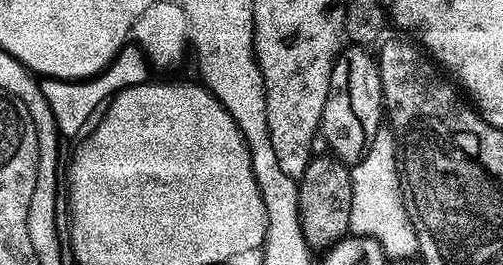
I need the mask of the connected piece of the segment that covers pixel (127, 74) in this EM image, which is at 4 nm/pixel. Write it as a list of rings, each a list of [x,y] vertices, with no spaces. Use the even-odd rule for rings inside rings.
[[[127,44],[118,52],[118,57],[101,74],[85,80],[63,80],[50,76],[41,81],[42,95],[52,108],[52,116],[58,125],[59,135],[63,139],[81,140],[91,134],[100,124],[104,112],[110,107],[114,96],[124,88],[140,86],[147,81],[148,59],[145,51],[137,44]]]

